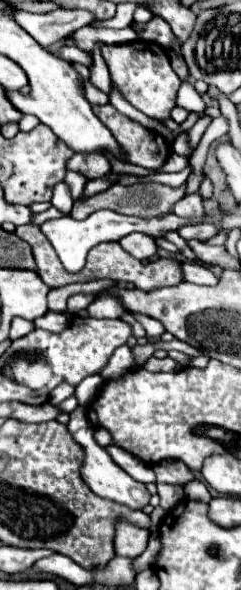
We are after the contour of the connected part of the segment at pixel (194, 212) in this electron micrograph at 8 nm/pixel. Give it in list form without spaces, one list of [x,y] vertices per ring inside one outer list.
[[[199,194],[183,196],[183,198],[173,206],[173,214],[181,216],[181,218],[201,218],[201,214],[205,214],[203,198],[201,198]]]

